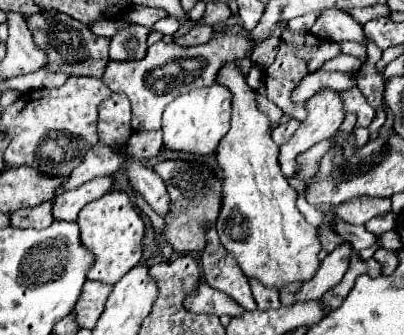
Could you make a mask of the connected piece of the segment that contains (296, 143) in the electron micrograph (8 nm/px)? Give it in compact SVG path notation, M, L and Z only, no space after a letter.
M320 88L312 98L306 100L304 106L308 112L306 120L300 122L300 128L294 132L294 136L280 146L278 160L282 164L282 174L286 178L298 172L298 154L306 152L320 140L332 138L344 122L344 104L340 92L334 88Z

